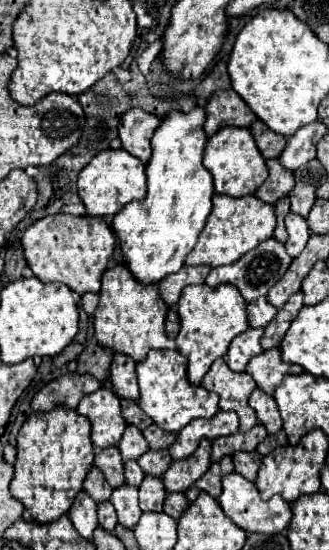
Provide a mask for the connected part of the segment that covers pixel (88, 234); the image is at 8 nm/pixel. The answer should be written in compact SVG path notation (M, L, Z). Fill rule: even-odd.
M50 215L30 225L22 237L24 259L30 265L34 277L44 283L64 283L70 291L78 295L100 291L100 281L114 253L114 245L114 233L104 223L104 219L88 215Z

